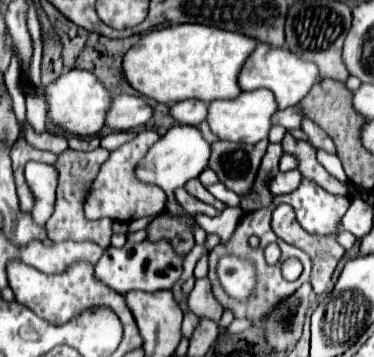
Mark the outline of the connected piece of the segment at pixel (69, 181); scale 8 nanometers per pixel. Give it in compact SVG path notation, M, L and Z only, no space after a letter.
M67 148L65 152L61 152L57 156L57 162L53 164L57 170L57 202L55 202L55 212L53 216L47 220L47 232L49 232L49 240L59 242L59 240L93 240L97 242L101 248L109 248L109 240L111 240L111 220L89 220L85 216L83 204L85 204L85 196L89 194L89 188L93 184L93 180L97 178L97 172L101 168L101 164L109 158L109 150L105 148L95 148L91 152L77 152Z

